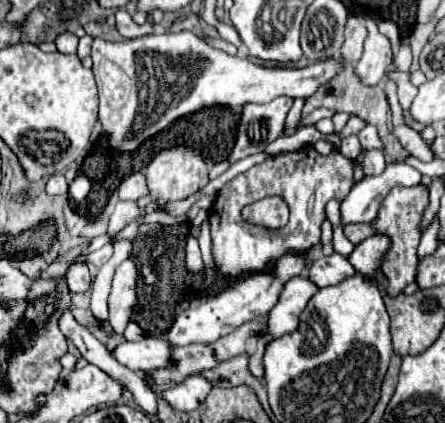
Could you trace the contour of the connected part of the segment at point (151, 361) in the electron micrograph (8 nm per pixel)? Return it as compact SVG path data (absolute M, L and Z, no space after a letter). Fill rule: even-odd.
M146 336L140 342L118 344L112 350L112 354L122 366L126 366L126 368L130 368L134 372L146 372L146 370L168 366L170 350L172 348L164 338Z

